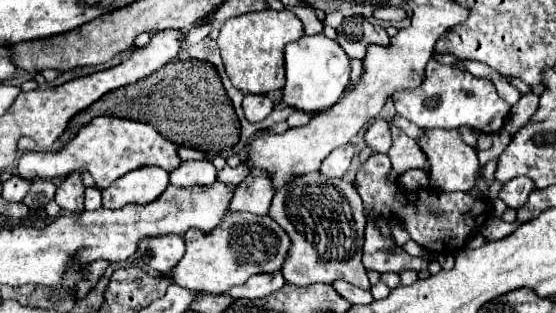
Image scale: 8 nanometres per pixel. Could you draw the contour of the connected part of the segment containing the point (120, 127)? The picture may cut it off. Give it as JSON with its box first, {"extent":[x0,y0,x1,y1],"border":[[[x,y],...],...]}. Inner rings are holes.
{"extent":[20,116,182,188],"border":[[[98,116],[78,130],[78,134],[58,152],[26,152],[20,158],[20,176],[24,178],[66,178],[72,172],[88,172],[96,186],[108,188],[120,176],[144,168],[160,166],[166,172],[176,170],[182,164],[178,158],[178,146],[166,140],[154,126],[114,116]]]}

